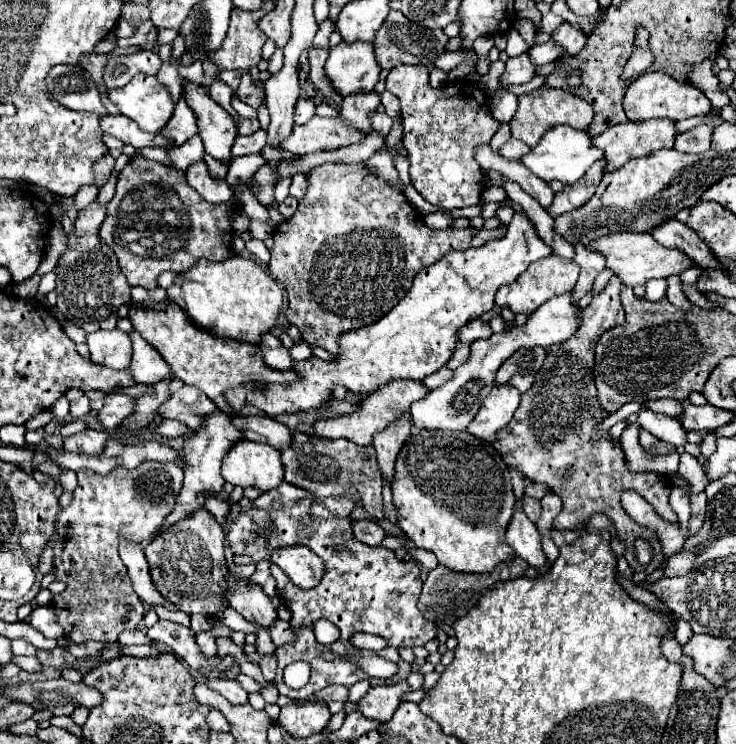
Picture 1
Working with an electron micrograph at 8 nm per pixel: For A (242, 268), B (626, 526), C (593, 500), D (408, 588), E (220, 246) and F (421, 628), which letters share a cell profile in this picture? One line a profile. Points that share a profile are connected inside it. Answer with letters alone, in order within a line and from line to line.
A
B C
D F
E

